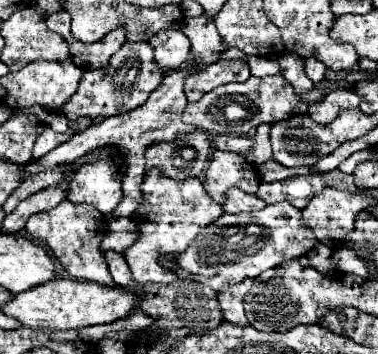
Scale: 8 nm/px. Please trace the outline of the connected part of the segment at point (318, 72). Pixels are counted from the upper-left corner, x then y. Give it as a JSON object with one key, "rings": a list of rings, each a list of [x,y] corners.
{"rings":[[[306,59],[306,75],[318,85],[326,75],[326,67],[316,59]]]}

